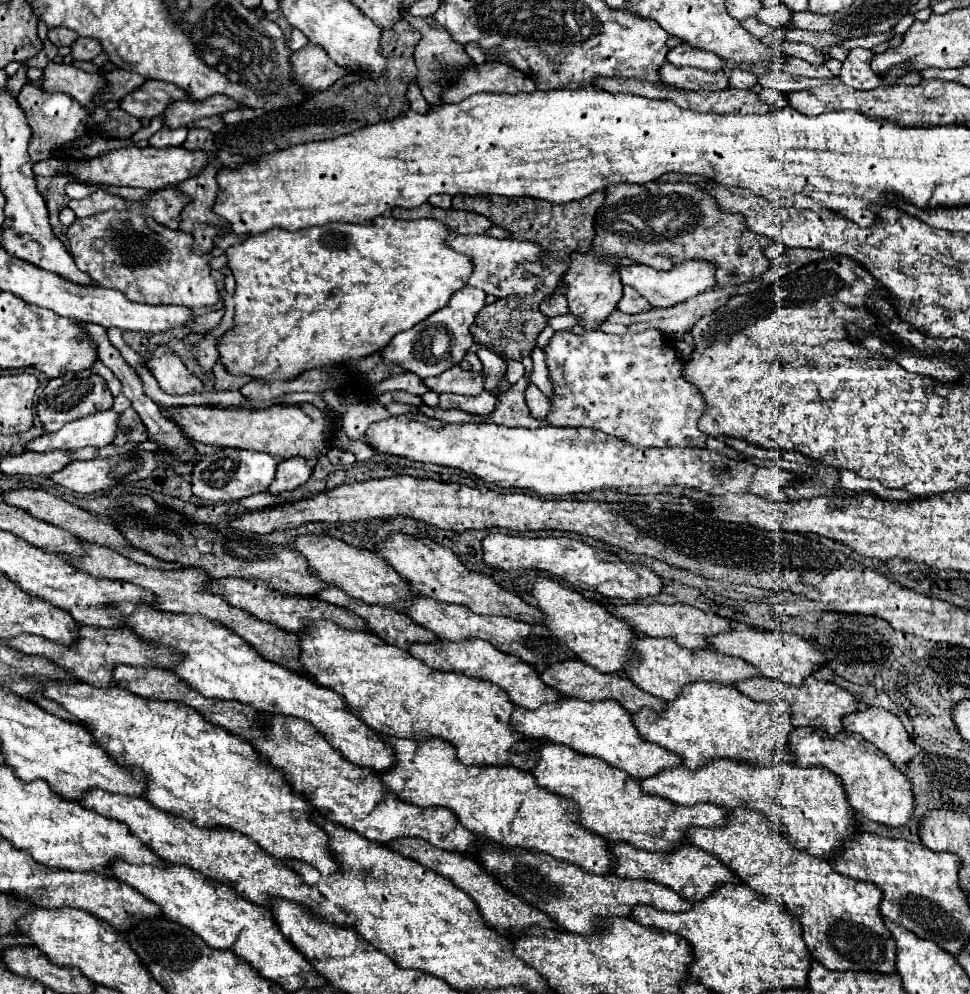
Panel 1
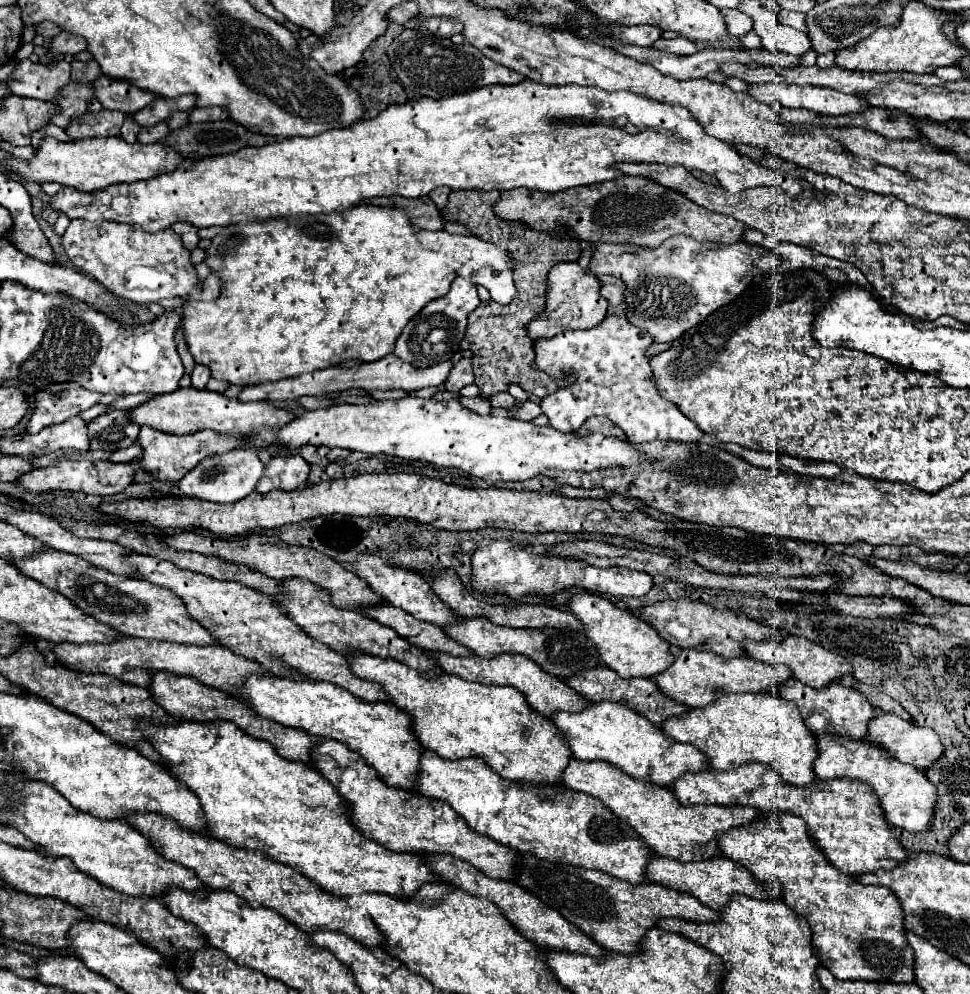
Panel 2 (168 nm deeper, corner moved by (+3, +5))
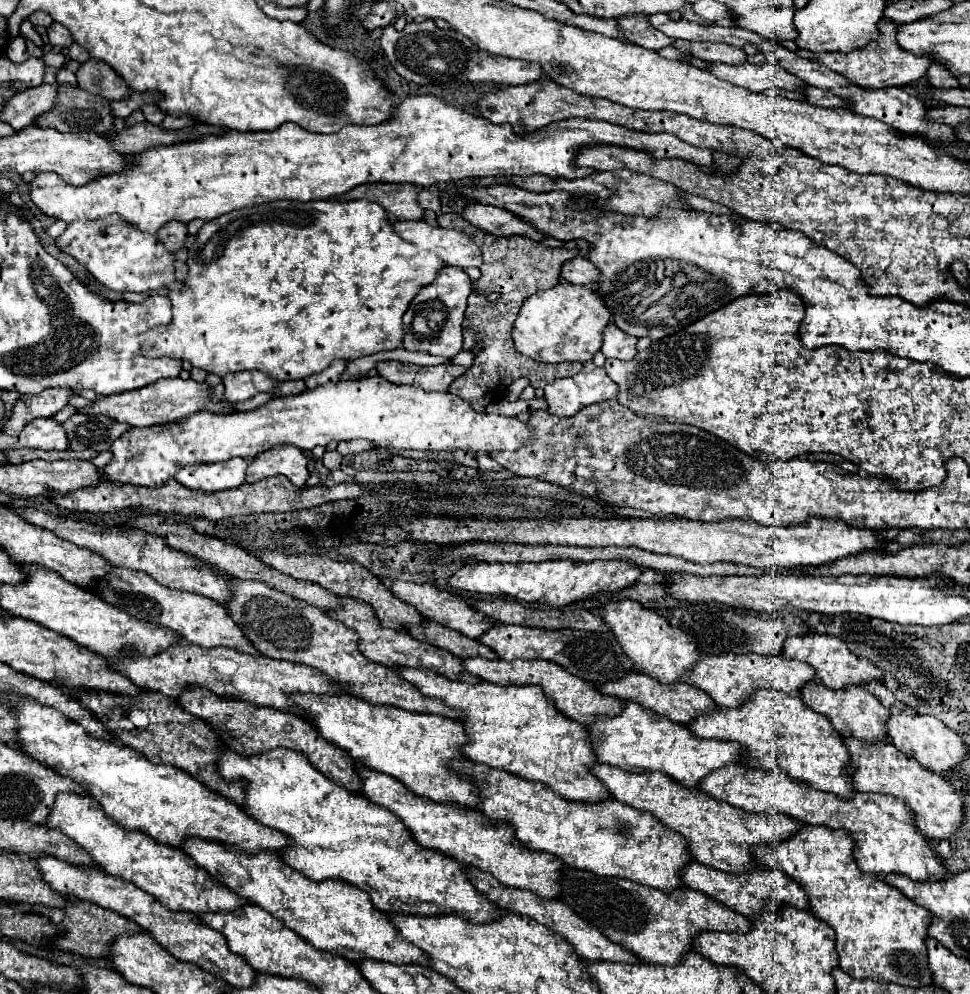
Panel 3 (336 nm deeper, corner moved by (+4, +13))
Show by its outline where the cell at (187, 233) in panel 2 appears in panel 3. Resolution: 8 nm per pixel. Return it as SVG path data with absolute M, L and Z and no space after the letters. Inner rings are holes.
M169 222L157 232L157 236L169 252L177 252L179 248L183 248L183 242L187 238L187 226L181 222Z

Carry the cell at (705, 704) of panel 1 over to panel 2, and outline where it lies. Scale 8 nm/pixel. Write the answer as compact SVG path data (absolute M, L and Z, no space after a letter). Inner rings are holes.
M716 690L714 702L704 708L690 708L688 712L680 716L672 716L670 720L664 720L660 730L670 736L672 740L686 742L696 746L702 754L706 754L708 764L716 770L732 770L738 768L744 762L760 762L770 764L784 782L796 784L796 786L808 786L816 776L812 770L812 762L816 758L816 742L812 732L804 726L800 712L794 702L788 702L780 698L776 692L724 692Z

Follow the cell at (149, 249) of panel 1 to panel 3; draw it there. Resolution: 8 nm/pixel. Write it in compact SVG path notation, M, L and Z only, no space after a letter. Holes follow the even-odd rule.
M119 216L103 220L77 220L55 240L57 248L83 264L99 284L115 292L149 292L175 282L175 258L169 254L155 234L145 234L123 222Z

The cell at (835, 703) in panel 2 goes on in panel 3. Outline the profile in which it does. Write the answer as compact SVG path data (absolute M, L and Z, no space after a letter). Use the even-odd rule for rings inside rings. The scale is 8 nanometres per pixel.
M809 682L801 690L801 696L807 706L811 706L819 714L825 714L835 726L835 730L847 738L857 738L857 740L867 740L867 742L881 742L887 738L885 724L891 712L863 686L849 686L847 690L829 690L821 682Z

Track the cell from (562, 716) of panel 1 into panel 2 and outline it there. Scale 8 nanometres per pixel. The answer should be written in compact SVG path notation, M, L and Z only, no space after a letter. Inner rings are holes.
M596 702L586 706L582 712L556 712L550 720L566 738L574 758L610 762L638 780L668 786L686 770L708 768L706 756L700 750L690 744L670 740L660 734L660 728L650 720L616 702Z

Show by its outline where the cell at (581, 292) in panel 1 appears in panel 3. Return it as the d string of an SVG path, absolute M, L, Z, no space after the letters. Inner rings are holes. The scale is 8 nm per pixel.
M557 284L551 290L537 292L531 296L515 324L513 324L513 342L517 350L537 362L543 364L559 364L559 362L589 362L601 350L603 330L611 322L611 314L605 308L599 294L595 294L587 286L573 284Z

